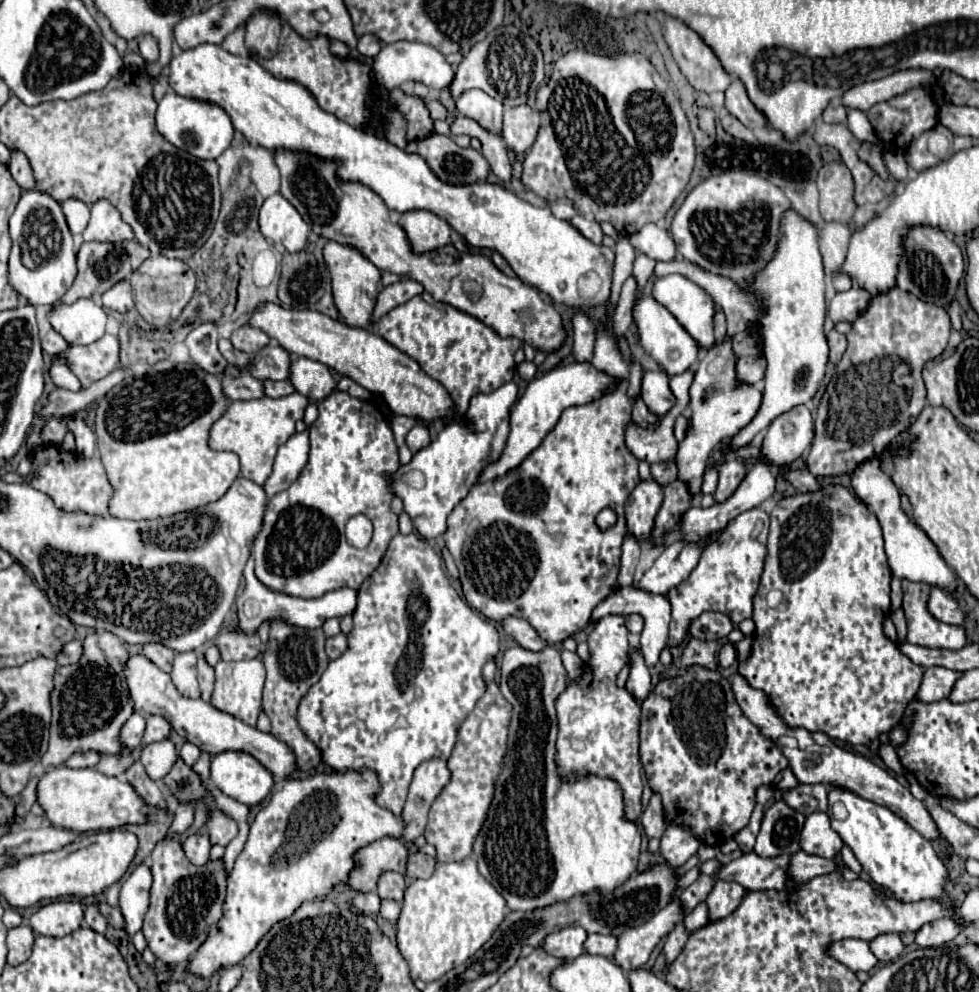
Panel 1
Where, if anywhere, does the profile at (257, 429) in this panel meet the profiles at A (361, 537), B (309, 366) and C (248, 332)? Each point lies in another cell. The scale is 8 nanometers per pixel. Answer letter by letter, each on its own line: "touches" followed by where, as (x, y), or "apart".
A: apart
B: touches (303, 394)
C: apart

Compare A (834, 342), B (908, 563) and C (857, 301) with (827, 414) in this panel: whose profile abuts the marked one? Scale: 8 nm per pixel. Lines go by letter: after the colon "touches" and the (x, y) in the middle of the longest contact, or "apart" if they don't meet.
A: touches (845, 349)
B: touches (863, 462)
C: touches (863, 311)

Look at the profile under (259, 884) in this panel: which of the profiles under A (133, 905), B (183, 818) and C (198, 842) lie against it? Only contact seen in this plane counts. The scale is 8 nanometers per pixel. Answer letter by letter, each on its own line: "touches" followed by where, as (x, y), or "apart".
A: apart
B: touches (214, 922)
C: apart

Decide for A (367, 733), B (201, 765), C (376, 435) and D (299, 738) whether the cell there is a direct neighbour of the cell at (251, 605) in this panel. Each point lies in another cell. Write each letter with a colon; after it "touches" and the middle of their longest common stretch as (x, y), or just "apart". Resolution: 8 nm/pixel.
A: touches (356, 602)
B: apart
C: touches (291, 595)
D: touches (295, 624)

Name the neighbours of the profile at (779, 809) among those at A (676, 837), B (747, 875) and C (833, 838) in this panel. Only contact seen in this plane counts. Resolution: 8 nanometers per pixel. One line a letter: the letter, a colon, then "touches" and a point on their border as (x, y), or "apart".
A: apart
B: touches (771, 856)
C: touches (800, 832)

